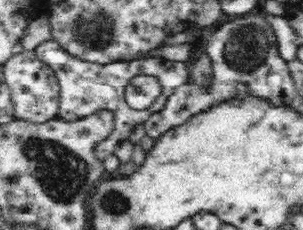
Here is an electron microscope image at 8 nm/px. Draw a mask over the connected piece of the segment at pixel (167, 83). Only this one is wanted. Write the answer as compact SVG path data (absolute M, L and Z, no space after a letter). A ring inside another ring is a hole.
M54 39L42 41L33 53L38 60L47 64L55 73L59 85L59 107L57 118L66 122L78 121L94 114L97 110L108 109L114 113L114 128L112 132L93 148L94 156L104 161L114 154L117 144L129 140L132 130L137 124L143 122L153 113L162 110L166 98L174 94L178 86L188 83L189 73L184 61L170 61L160 58L145 58L133 61L112 62L109 65L99 65L93 62L78 60L68 54ZM139 75L155 77L162 88L158 98L152 106L144 110L130 107L125 99L125 89L132 78Z

